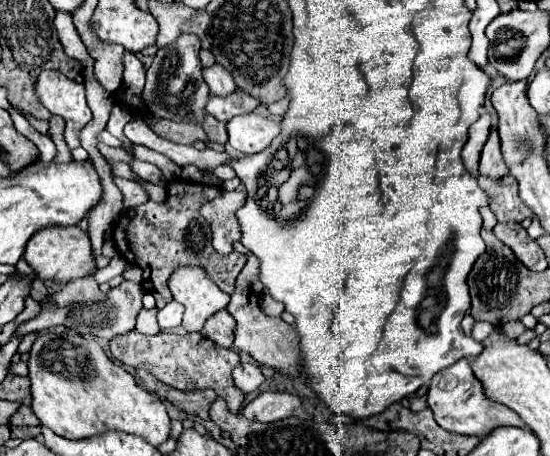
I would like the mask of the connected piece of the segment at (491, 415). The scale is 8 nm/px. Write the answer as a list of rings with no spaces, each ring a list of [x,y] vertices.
[[[467,358],[457,360],[453,366],[449,366],[433,376],[431,386],[429,386],[429,394],[427,394],[427,404],[433,410],[437,424],[449,432],[475,434],[481,438],[487,432],[491,432],[491,428],[497,428],[497,426],[523,428],[523,420],[513,410],[509,410],[507,406],[493,402],[485,396],[483,386],[475,378],[475,374],[471,370],[471,362]]]

